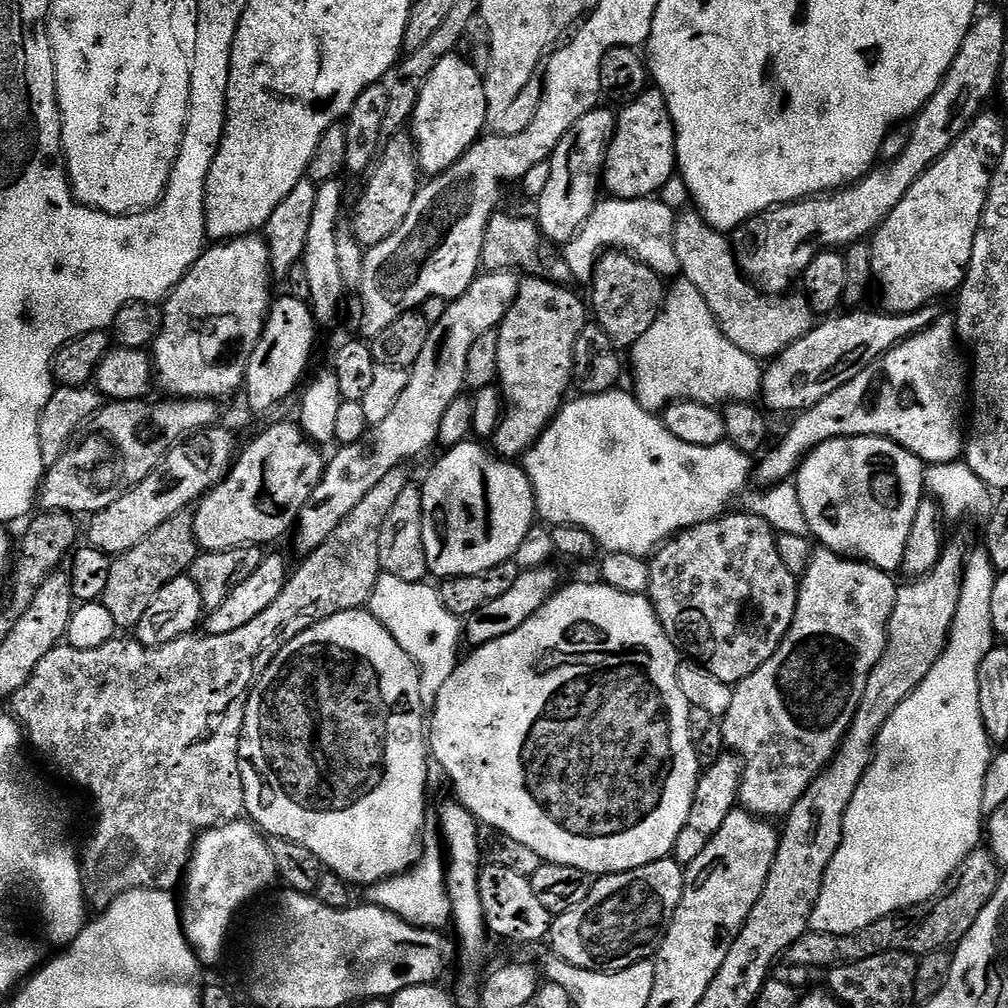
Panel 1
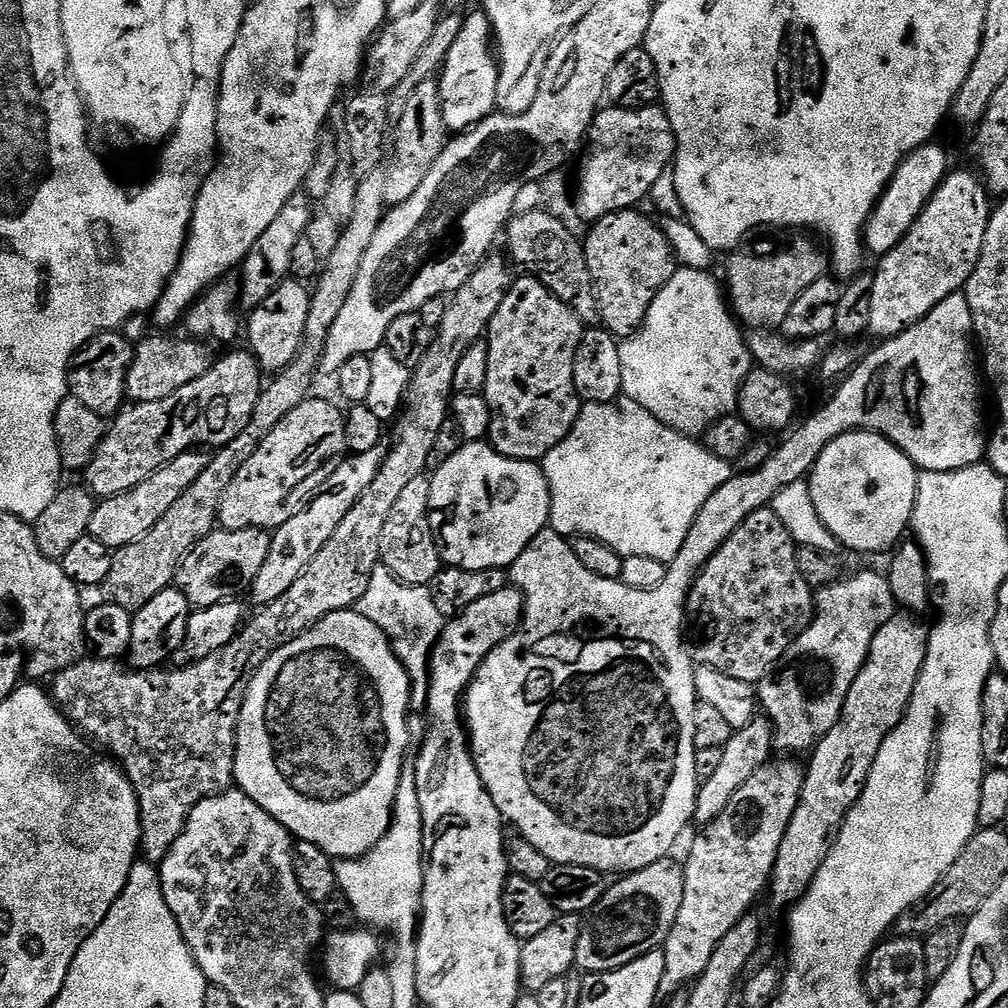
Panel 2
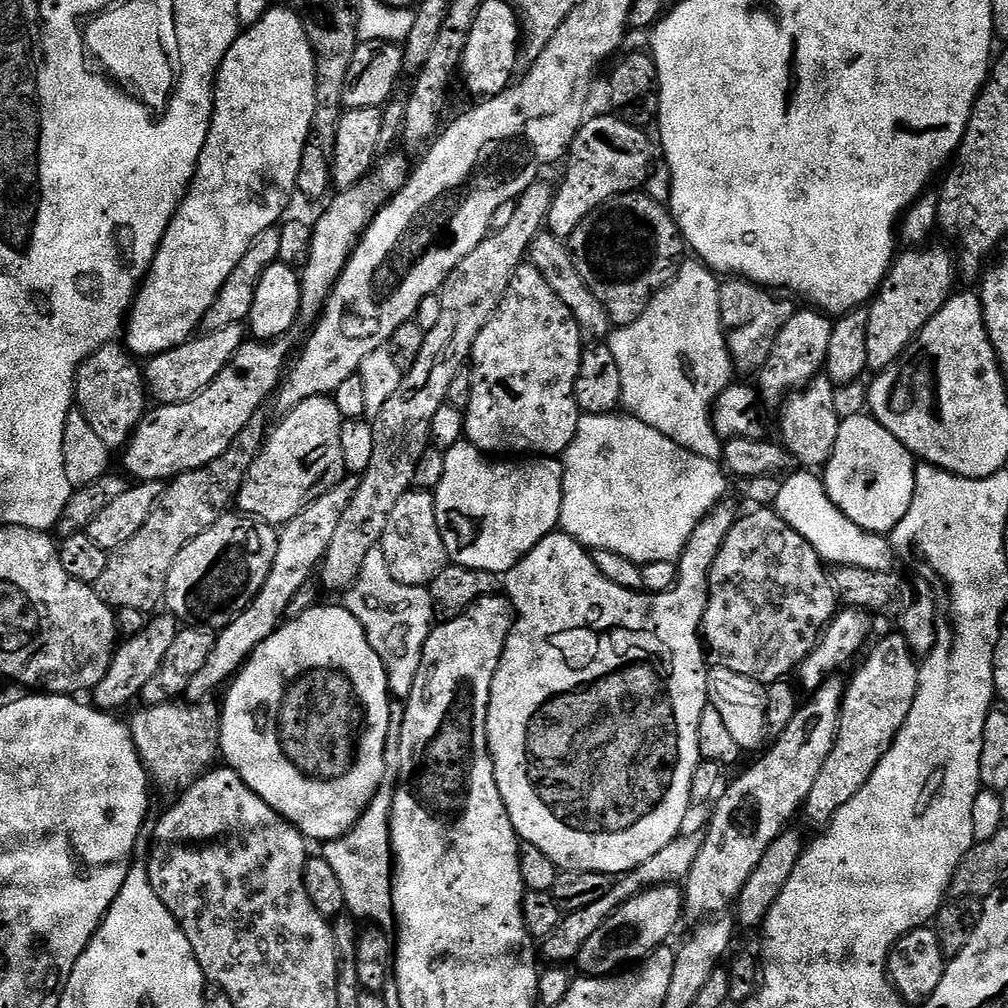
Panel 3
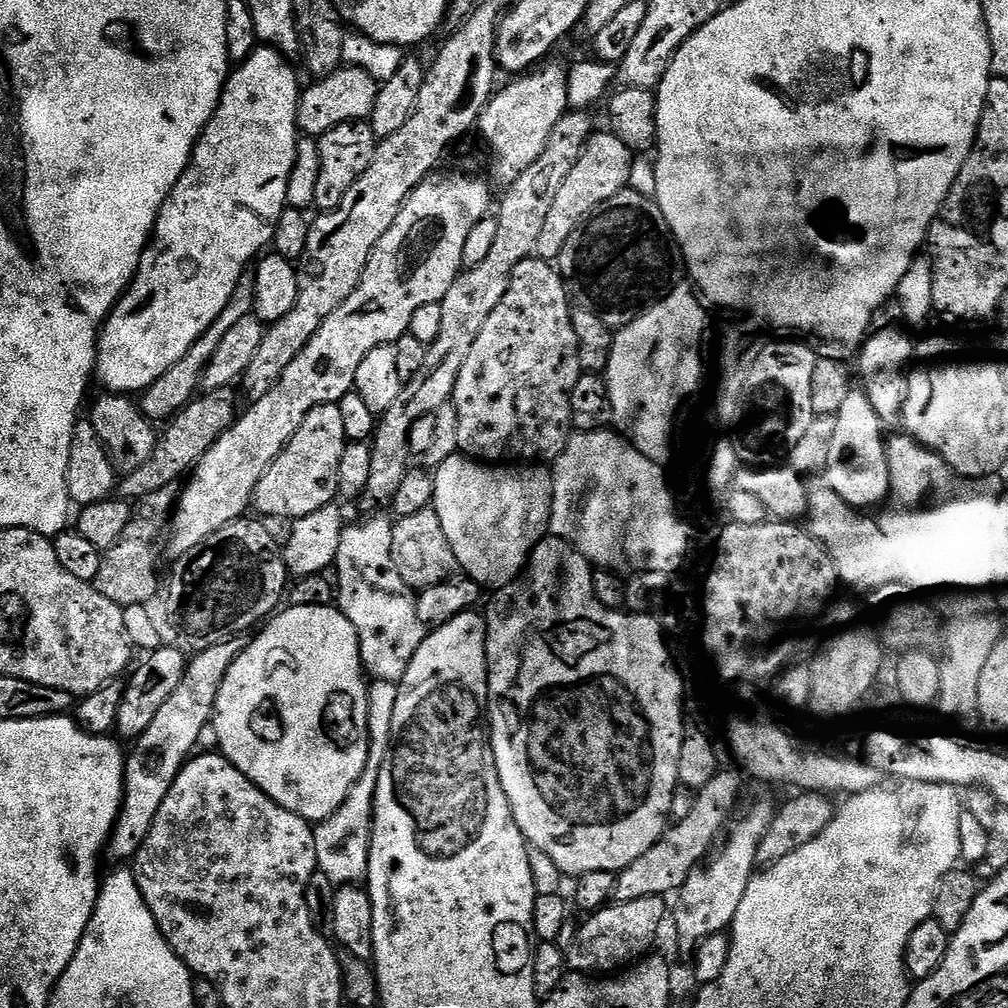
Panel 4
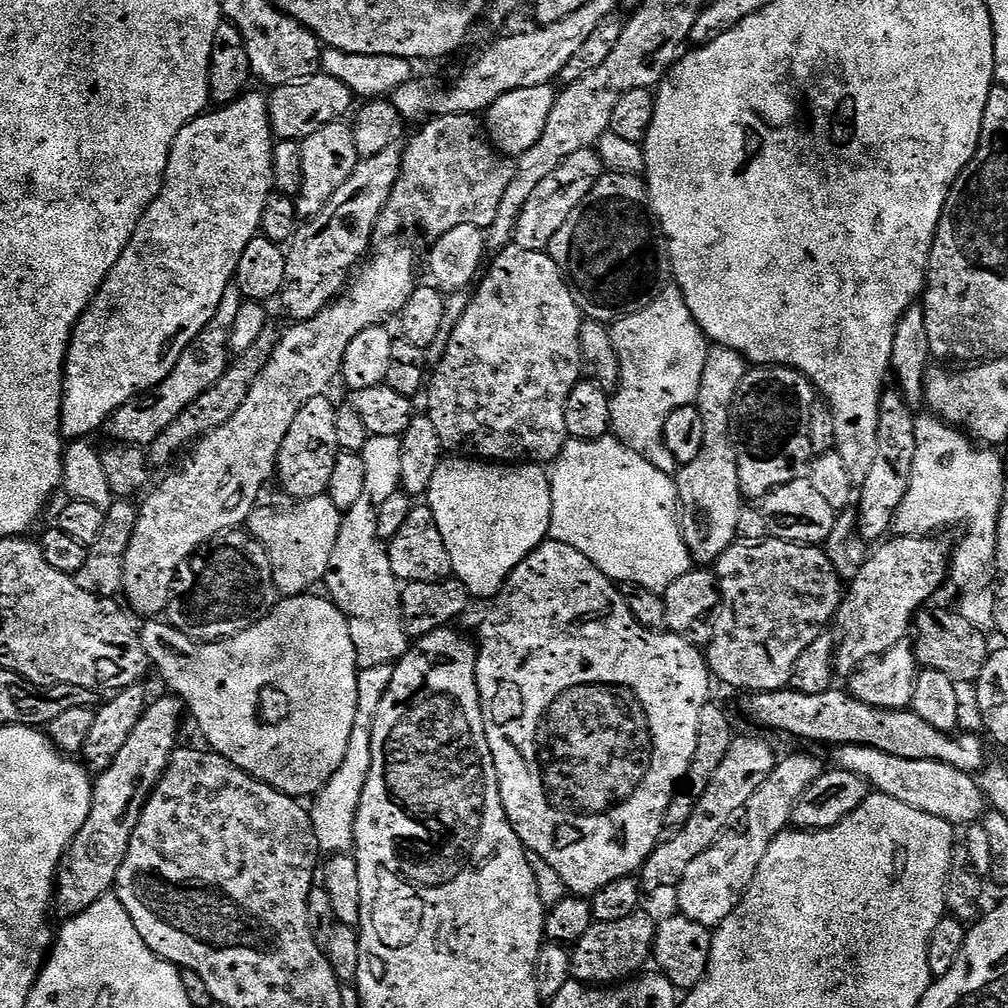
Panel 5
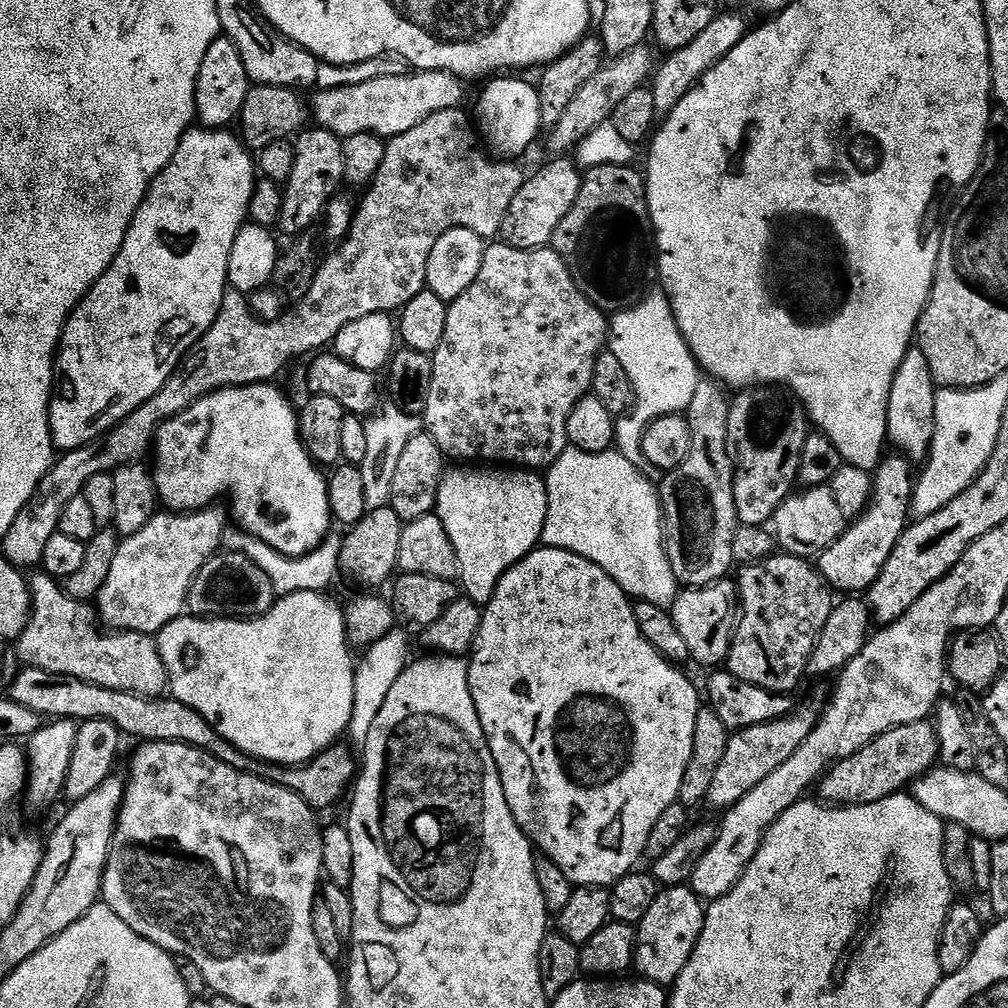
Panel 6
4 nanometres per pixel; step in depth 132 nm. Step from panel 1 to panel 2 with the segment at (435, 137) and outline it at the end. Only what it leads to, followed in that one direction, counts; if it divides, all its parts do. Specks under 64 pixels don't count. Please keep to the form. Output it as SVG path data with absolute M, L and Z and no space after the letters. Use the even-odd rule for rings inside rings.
M475 11L464 16L462 30L458 30L458 38L454 38L454 46L450 46L438 73L440 117L445 129L452 134L466 132L481 124L497 107L500 69L494 55L492 27L483 11Z

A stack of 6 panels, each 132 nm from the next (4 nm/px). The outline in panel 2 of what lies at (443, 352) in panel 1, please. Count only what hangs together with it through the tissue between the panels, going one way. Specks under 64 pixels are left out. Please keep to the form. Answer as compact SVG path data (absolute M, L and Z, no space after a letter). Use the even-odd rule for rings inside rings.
M383 447L349 455L338 466L338 470L334 470L334 474L330 474L330 478L326 478L326 482L322 482L318 490L314 490L311 498L286 522L282 522L280 528L271 533L272 541L266 554L266 562L262 562L262 570L258 570L258 578L254 578L250 589L250 597L252 596L256 606L272 604L282 598L282 594L286 594L286 590L290 590L294 582L298 582L300 575L314 562L318 550L322 550L322 546L326 546L326 542L334 538L338 522L342 522L342 518L350 514L358 498L362 498L366 486L374 482L378 470L382 470L385 455Z

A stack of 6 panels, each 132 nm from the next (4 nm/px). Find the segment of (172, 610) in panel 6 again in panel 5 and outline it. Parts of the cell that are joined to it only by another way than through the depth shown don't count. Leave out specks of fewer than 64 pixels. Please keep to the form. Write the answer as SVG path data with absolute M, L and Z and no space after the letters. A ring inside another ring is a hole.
M392 248L389 252L382 253L354 284L355 280L343 295L333 300L317 316L293 323L293 328L281 335L270 362L266 362L266 370L262 370L258 382L254 382L246 402L242 402L242 410L238 410L238 414L234 414L230 422L196 440L194 447L187 453L188 461L143 497L145 500L144 504L139 505L140 517L134 526L134 538L130 538L124 559L122 593L127 607L137 617L159 617L156 615L160 611L161 615L169 607L168 599L172 596L176 571L183 564L185 567L206 541L222 532L239 529L257 509L264 483L276 476L276 456L286 438L286 430L290 430L294 418L298 418L298 410L302 410L302 406L306 406L310 398L318 398L329 391L327 388L331 386L332 379L339 374L340 368L345 367L344 355L350 342L354 342L354 338L358 338L362 330L383 325L383 320L388 320L391 316L393 319L404 309L410 294L414 294L418 286L416 256L408 248Z

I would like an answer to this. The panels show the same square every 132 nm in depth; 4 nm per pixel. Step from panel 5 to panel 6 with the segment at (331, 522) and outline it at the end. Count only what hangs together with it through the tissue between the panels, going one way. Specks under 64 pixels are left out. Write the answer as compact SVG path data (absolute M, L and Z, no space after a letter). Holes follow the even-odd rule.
M226 526L222 532L220 548L223 552L245 553L255 565L261 566L262 570L266 571L276 594L281 597L289 596L290 593L325 591L324 588L331 584L335 576L338 576L342 540L343 537L340 534L330 532L316 550L304 556L289 557L282 555L281 552L274 550L273 547L238 526Z

